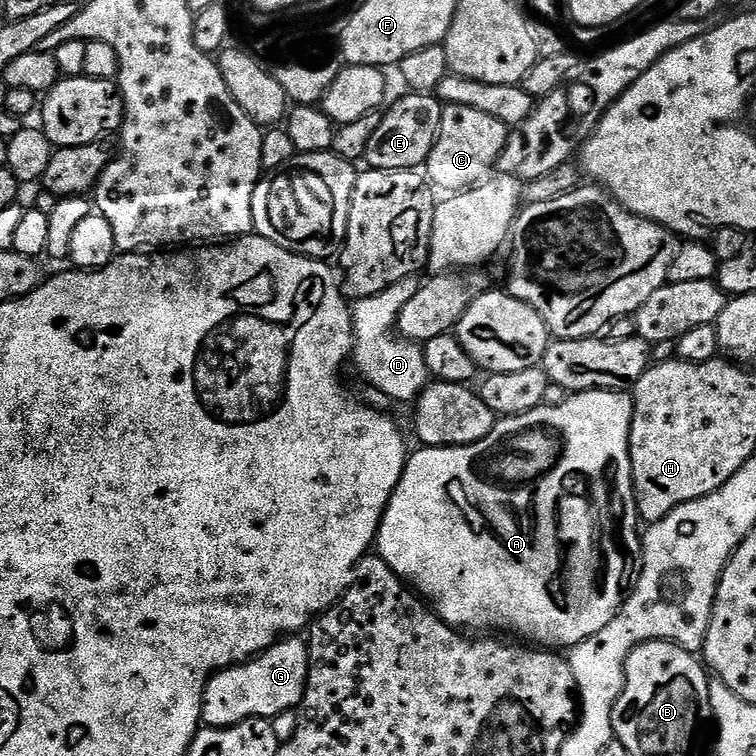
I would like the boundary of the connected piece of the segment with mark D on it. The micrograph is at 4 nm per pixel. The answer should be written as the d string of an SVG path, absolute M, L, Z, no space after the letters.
M419 275L402 278L394 286L373 296L359 297L351 305L352 338L354 347L351 359L356 360L356 368L364 375L364 384L382 390L389 401L409 400L415 402L430 383L430 373L426 366L423 347L417 341L406 340L398 335L398 321L402 306L418 294L422 280Z

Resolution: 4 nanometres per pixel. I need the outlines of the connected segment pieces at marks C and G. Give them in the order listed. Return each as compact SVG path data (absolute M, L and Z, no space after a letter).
M445 103L442 126L428 155L427 179L437 189L440 187L444 194L466 192L477 187L499 165L509 135L510 128L493 115L472 106Z
M281 638L259 656L209 675L200 719L209 728L229 728L243 720L271 718L299 709L307 689L307 643L300 638Z

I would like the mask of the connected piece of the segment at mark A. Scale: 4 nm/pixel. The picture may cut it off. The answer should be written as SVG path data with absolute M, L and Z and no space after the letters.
M578 392L564 399L568 400L562 401L561 404L544 402L539 407L530 409L528 412L505 415L503 418L497 419L496 425L490 430L490 434L486 434L486 438L482 438L473 444L454 444L447 448L420 446L417 447L418 450L413 456L411 453L407 457L402 478L390 498L388 509L385 510L384 517L380 523L380 533L376 535L375 547L378 549L380 559L386 561L396 571L396 575L401 580L411 585L427 601L432 611L440 619L446 621L451 628L457 630L473 628L476 634L488 634L491 633L488 632L491 628L501 628L504 632L513 632L516 636L525 636L526 639L533 640L533 642L528 642L536 646L543 646L548 650L564 650L560 648L571 650L576 645L581 644L586 638L598 634L598 630L602 630L602 626L606 626L615 618L617 612L620 611L620 605L626 599L626 590L631 589L636 581L640 579L642 532L641 529L636 529L636 524L638 525L638 513L636 510L636 495L634 494L634 486L632 485L632 459L630 458L630 450L628 449L628 439L630 438L630 430L632 429L632 397L628 392Z

